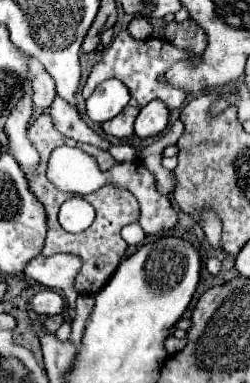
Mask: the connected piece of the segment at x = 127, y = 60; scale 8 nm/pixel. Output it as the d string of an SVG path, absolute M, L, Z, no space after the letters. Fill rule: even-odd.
M119 31L119 33L113 37L111 45L109 45L107 49L103 49L99 63L91 69L89 79L87 79L85 87L83 87L83 97L87 99L99 83L103 83L103 81L115 77L115 79L123 81L123 83L129 87L131 97L133 97L141 107L147 105L147 103L153 101L153 99L161 99L161 101L165 101L165 103L169 105L169 109L177 109L177 107L181 107L181 105L185 103L187 93L185 93L183 89L175 89L175 87L169 85L167 81L159 81L159 77L165 75L171 65L175 65L175 63L179 63L179 61L195 61L195 59L197 59L195 53L187 53L187 51L183 51L183 49L171 45L171 43L164 38L162 40L150 38L146 41L137 41L137 39L131 39L127 31Z

